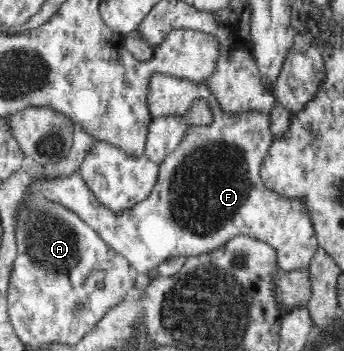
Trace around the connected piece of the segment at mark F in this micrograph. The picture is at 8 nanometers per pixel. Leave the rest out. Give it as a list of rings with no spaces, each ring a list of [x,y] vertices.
[[[156,72],[151,75],[147,83],[146,107],[152,120],[160,117],[184,117],[194,101],[203,99],[211,111],[211,122],[200,131],[205,142],[195,149],[181,149],[177,147],[166,156],[159,165],[156,183],[150,195],[139,201],[131,208],[116,212],[105,206],[94,196],[88,188],[86,180],[79,172],[68,177],[44,181],[34,185],[34,191],[42,197],[62,204],[66,209],[78,214],[100,237],[104,244],[112,249],[113,253],[123,256],[132,265],[140,276],[158,268],[170,257],[184,256],[196,257],[202,253],[212,253],[222,245],[226,245],[234,236],[250,236],[259,241],[268,243],[277,254],[277,265],[284,272],[301,267],[310,267],[312,255],[318,251],[317,235],[310,223],[310,218],[299,201],[286,200],[278,196],[263,184],[261,178],[261,165],[263,157],[267,154],[274,135],[270,131],[268,113],[224,113],[217,104],[216,99],[209,93],[203,84],[191,84],[189,80],[168,76]]]

